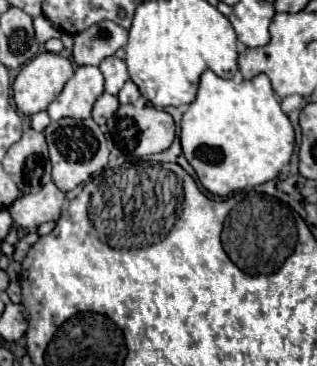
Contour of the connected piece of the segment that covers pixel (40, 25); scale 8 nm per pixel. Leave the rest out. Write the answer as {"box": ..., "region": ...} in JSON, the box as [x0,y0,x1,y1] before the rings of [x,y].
{"box":[33,16,61,44],"region":[[[37,16],[37,18],[33,20],[33,24],[35,24],[35,36],[37,36],[37,42],[39,42],[39,44],[45,44],[49,38],[61,36],[61,32],[59,32],[45,16]]]}

